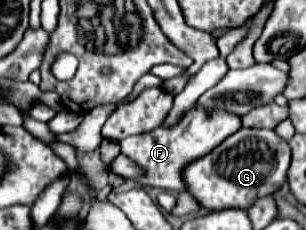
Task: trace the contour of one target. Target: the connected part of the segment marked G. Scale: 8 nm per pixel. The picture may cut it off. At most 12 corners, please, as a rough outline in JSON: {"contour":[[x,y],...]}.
{"contour":[[240,128],[182,170],[202,208],[250,208],[286,182],[290,146]]}

